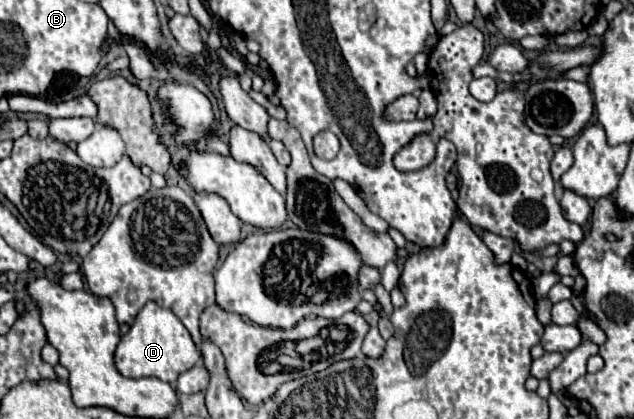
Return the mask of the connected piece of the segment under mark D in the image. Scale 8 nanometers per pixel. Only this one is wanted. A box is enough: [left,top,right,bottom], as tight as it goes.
[116,302,200,384]

